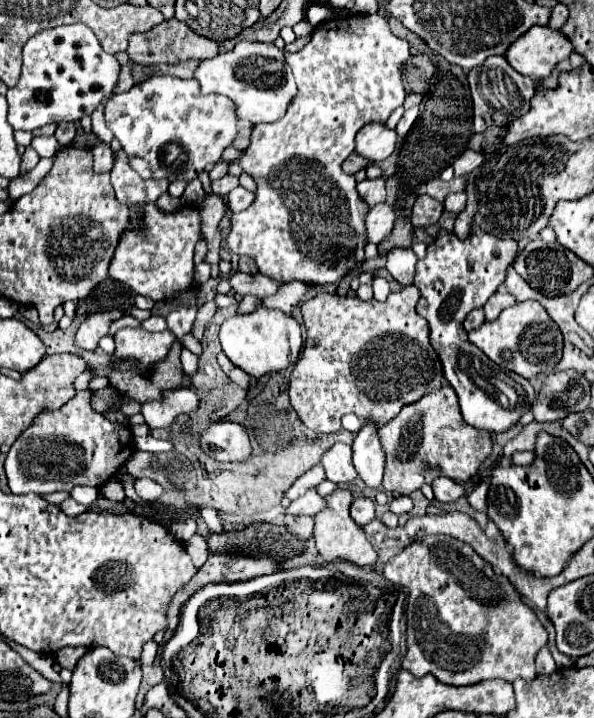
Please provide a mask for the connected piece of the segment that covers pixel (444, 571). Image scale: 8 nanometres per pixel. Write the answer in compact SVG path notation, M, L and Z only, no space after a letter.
M442 534L424 536L384 564L384 578L408 588L408 652L402 660L402 668L410 670L414 676L432 674L452 686L468 686L492 678L502 678L506 682L514 682L516 678L534 678L534 656L542 646L546 646L548 634L536 614L522 602L514 584L510 584L506 576L494 572L494 568L468 544Z

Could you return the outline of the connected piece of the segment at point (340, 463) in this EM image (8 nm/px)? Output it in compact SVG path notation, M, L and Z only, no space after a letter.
M334 444L322 456L322 466L326 470L326 478L336 484L352 482L358 476L356 468L352 464L352 448L346 444Z

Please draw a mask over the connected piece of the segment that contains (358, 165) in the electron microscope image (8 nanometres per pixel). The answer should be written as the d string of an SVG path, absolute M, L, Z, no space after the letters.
M350 154L350 156L344 160L344 164L342 164L342 168L344 168L346 174L356 174L358 170L362 170L362 168L366 168L366 166L368 166L368 160L362 158L362 156L358 156L358 154Z

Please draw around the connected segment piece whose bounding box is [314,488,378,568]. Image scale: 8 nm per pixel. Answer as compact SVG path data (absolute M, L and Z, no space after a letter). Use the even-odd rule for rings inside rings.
M338 488L338 490L334 490L328 496L328 508L322 510L322 512L318 512L314 516L314 520L316 520L314 540L316 540L318 552L320 552L320 556L326 562L332 562L336 558L346 558L346 560L350 560L350 562L354 562L358 566L372 568L378 562L378 550L366 540L364 530L352 520L352 516L350 516L350 504L352 504L350 490Z

